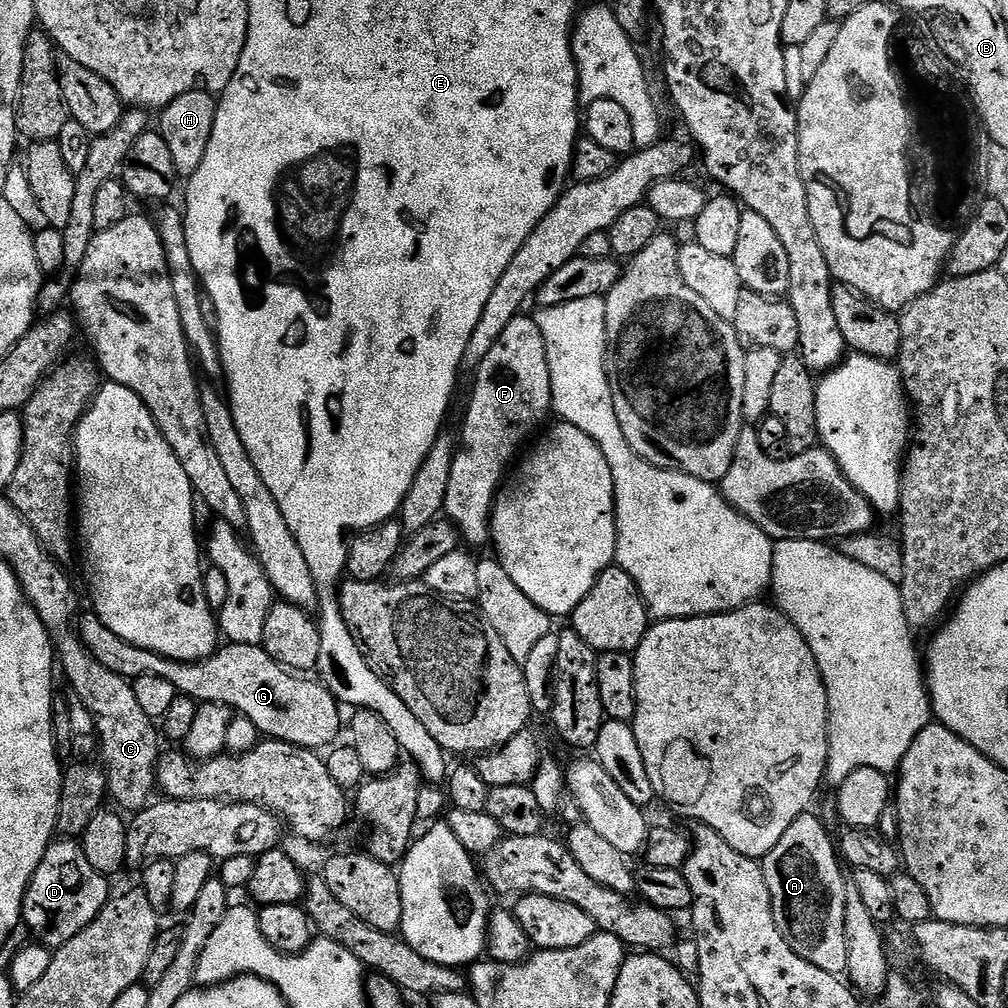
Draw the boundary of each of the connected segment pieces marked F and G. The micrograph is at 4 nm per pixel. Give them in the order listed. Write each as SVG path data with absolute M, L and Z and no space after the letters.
M524 314L517 316L510 326L506 326L506 330L502 330L502 338L494 342L494 350L490 350L490 354L486 354L476 368L476 385L472 388L472 397L464 412L464 429L458 432L458 451L450 470L450 486L446 486L443 515L456 525L465 545L489 543L492 506L496 502L498 489L505 483L504 471L512 459L517 459L516 447L552 412L550 366L546 362L542 330L538 330L533 317L526 317Z
M91 610L79 617L78 631L86 650L90 650L106 670L114 670L114 674L122 678L133 682L138 678L166 678L179 695L188 696L200 704L225 705L254 722L261 737L281 740L296 748L321 750L337 743L342 708L330 690L315 679L301 678L297 673L289 672L274 662L261 645L229 643L226 648L217 647L205 660L187 664L166 658L154 650L134 646L126 642L126 638L118 638L118 634L114 634L114 630L110 630L110 626Z

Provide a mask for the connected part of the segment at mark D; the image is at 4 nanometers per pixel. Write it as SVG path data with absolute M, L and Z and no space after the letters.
M57 839L46 850L42 862L38 862L38 870L34 870L34 878L30 878L30 886L24 895L23 923L26 928L28 924L29 930L36 935L33 937L45 948L49 950L61 948L63 944L70 942L70 938L82 934L82 930L86 930L86 926L90 926L90 922L94 922L98 918L100 911L108 907L110 899L108 884L106 877L98 874L98 870L94 870L94 866L90 866L90 862L86 862L86 854L75 839Z

